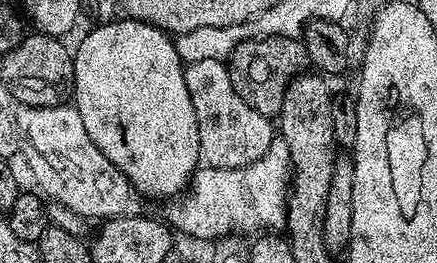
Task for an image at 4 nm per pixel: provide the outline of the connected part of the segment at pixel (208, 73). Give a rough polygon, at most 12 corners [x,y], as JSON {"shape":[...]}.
{"shape":[[221,58],[184,69],[201,161],[235,170],[275,142]]}

